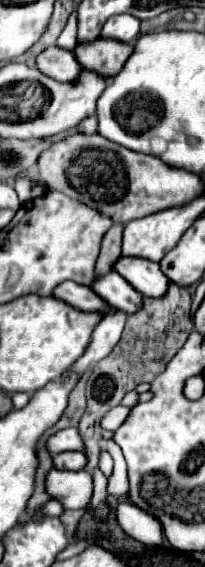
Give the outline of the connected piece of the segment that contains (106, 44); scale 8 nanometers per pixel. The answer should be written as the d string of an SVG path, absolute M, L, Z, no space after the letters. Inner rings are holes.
M97 38L91 44L83 44L75 48L75 58L85 70L93 70L105 78L113 78L121 72L129 56L133 54L131 44L123 44L117 40Z

